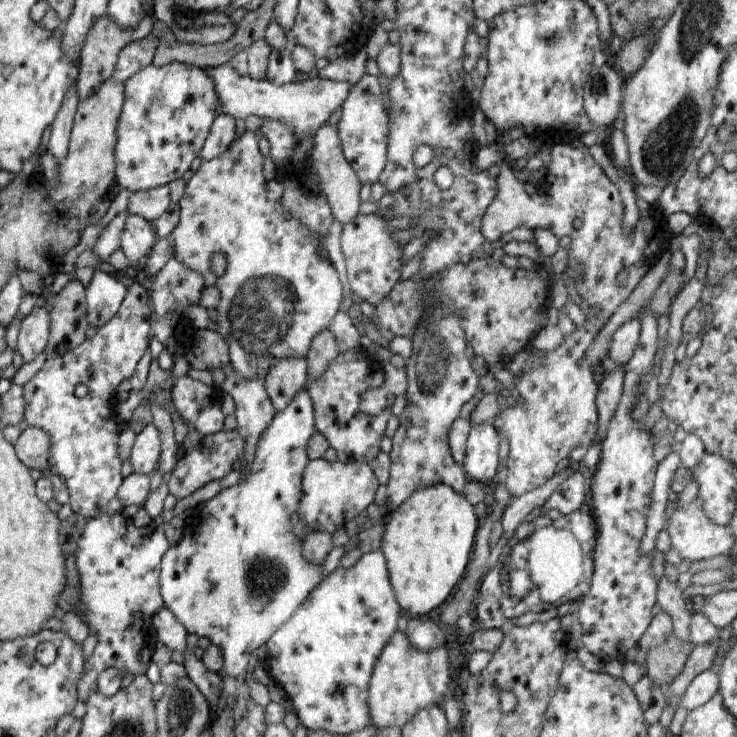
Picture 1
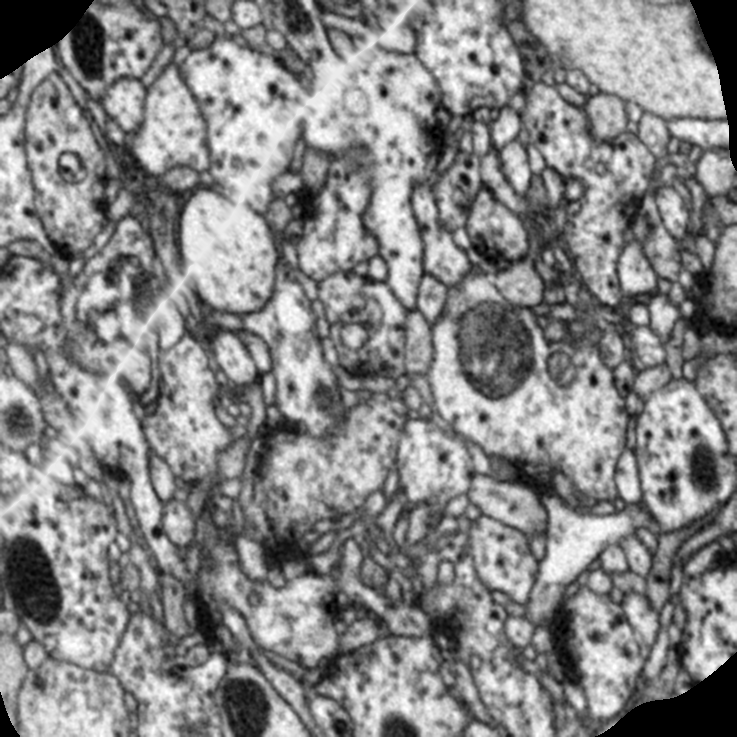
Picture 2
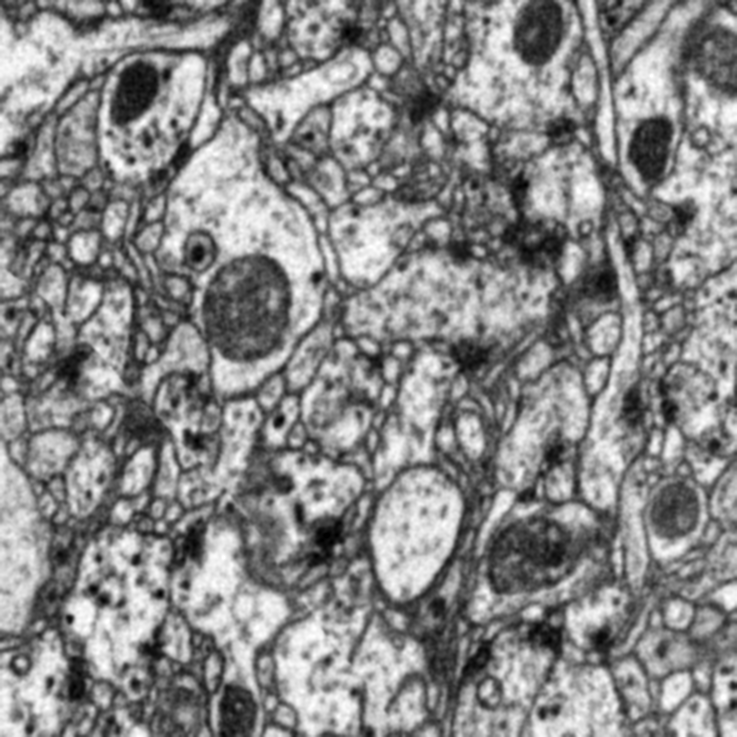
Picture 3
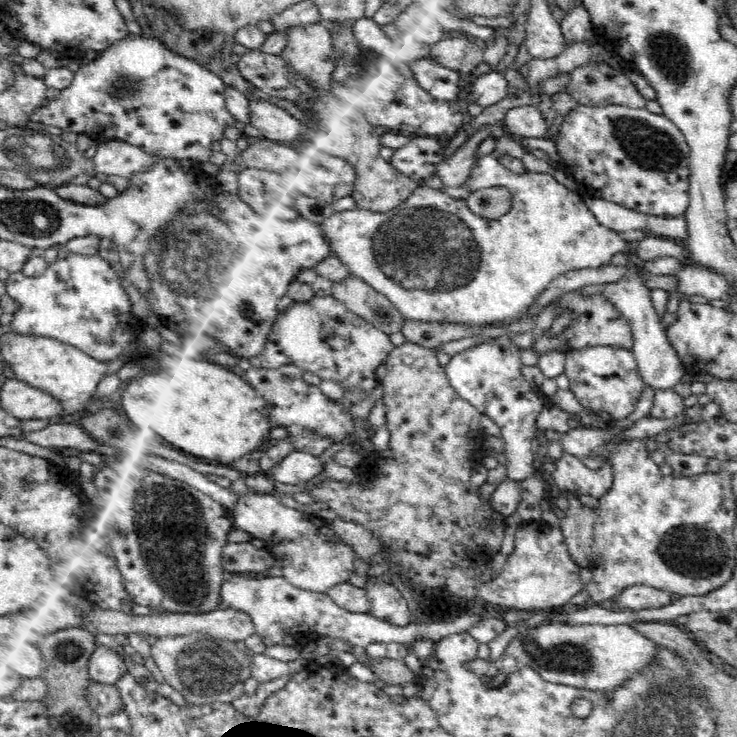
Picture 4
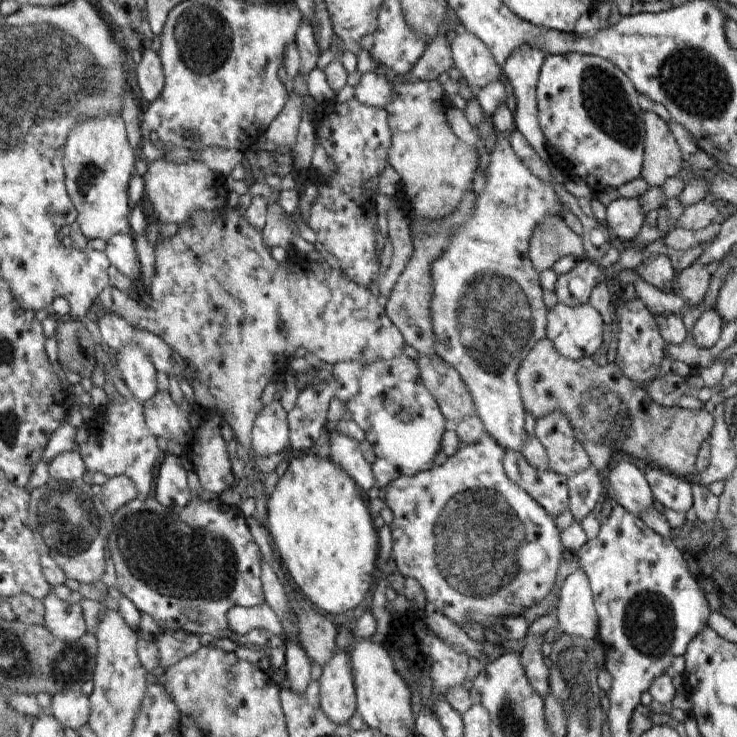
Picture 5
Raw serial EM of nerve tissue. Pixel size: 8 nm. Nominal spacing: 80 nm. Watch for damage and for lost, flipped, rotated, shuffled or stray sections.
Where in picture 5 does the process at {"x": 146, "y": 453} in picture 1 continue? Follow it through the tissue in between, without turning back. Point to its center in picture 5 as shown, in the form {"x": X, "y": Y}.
{"x": 628, "y": 483}

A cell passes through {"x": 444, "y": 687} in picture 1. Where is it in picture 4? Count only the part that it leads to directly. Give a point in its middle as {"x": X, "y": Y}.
{"x": 60, "y": 369}

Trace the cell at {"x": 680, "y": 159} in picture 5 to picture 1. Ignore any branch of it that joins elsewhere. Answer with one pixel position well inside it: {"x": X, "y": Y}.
{"x": 34, "y": 224}

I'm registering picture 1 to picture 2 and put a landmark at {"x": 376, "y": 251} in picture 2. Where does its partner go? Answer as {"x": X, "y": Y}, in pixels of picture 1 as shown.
{"x": 303, "y": 461}

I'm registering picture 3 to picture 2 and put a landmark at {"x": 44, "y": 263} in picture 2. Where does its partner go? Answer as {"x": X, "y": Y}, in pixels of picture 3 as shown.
{"x": 569, "y": 627}

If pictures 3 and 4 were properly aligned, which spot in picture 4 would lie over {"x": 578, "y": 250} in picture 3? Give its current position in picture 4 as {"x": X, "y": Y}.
{"x": 471, "y": 587}

